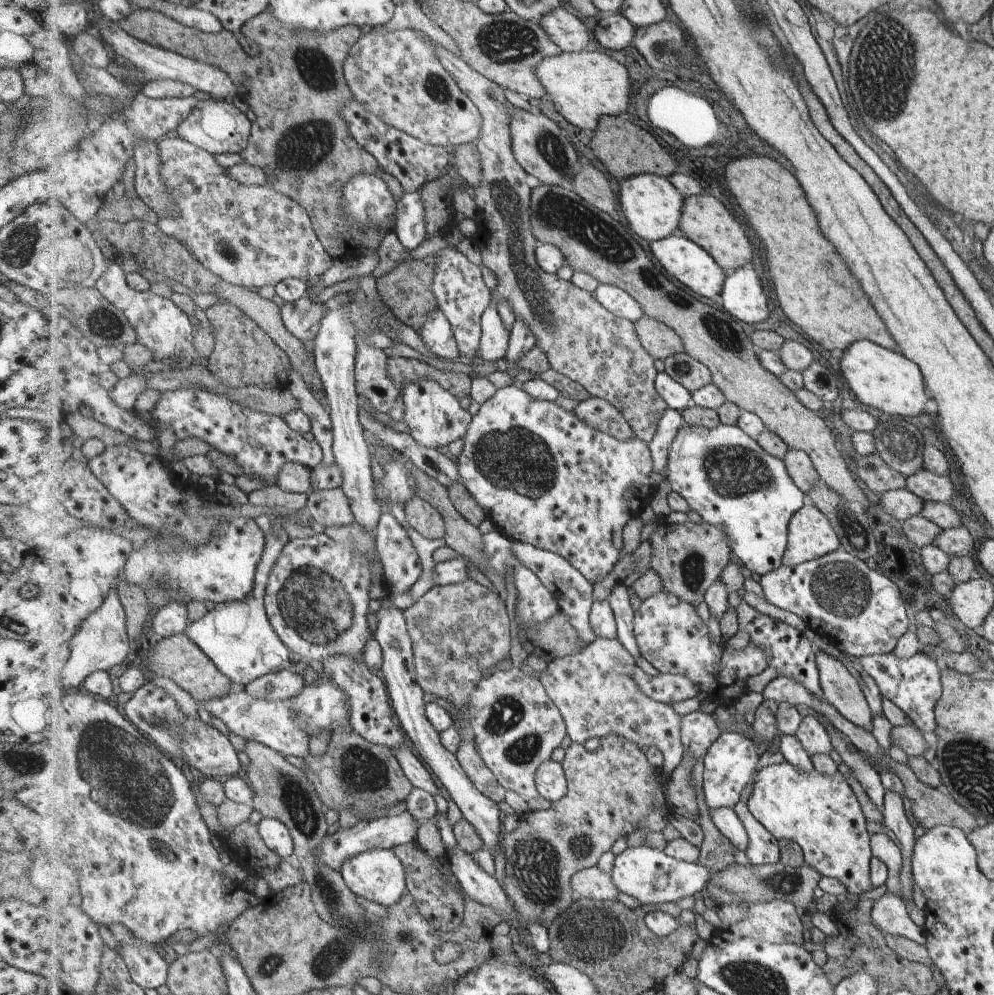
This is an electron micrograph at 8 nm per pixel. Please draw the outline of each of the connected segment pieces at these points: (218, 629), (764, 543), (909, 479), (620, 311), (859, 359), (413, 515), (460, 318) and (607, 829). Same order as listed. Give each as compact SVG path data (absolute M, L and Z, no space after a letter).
M271 516L271 532L266 534L266 547L257 569L254 589L247 599L218 603L203 618L191 622L186 629L194 643L197 643L209 658L219 667L223 674L235 683L235 687L248 685L250 682L280 670L291 667L291 649L281 640L269 620L265 595L271 571L281 556L282 550L289 544L289 534L280 527L287 517Z
M721 423L719 426L709 428L709 427L696 427L689 424L684 424L677 433L676 439L672 442L670 451L670 457L668 462L669 474L667 476L668 482L671 484L673 490L678 492L689 502L692 510L697 512L703 521L724 527L727 536L729 536L729 544L734 551L734 554L741 560L741 562L751 570L751 572L757 573L759 576L766 575L768 572L777 570L783 565L784 554L788 549L788 532L790 521L793 515L804 508L808 503L808 497L801 490L800 486L797 486L792 475L789 474L786 462L782 458L777 458L772 454L769 454L768 450L765 450L757 439L749 436L739 425L728 425Z
M919 468L904 479L904 487L923 502L949 503L949 500L955 496L956 490L947 476L937 476Z
M601 283L593 291L595 298L618 317L633 322L645 315L644 308L626 290L615 285Z
M869 339L853 341L850 348L843 352L840 370L849 388L867 406L879 408L892 418L906 419L924 412L927 396L921 374L917 366L899 352L895 354L894 350L877 346L873 341L869 342Z
M417 496L405 504L404 508L408 524L419 532L419 535L433 540L446 538L446 522L435 505Z
M445 248L435 254L435 262L437 257L440 258L440 264L436 264L436 275L434 276L434 284L432 286L434 288L434 295L440 304L440 310L443 311L451 321L461 351L462 360L470 362L475 358L477 351L480 349L482 316L492 303L492 290L487 288L487 284L485 284L485 280L483 280L483 274L481 274L481 268L473 264L465 254L457 250L452 250L451 248Z
M619 735L601 738L601 746L595 752L585 750L583 743L573 742L566 750L562 762L570 791L561 801L535 813L519 816L519 826L512 833L505 833L502 848L506 859L503 888L522 914L527 927L531 921L541 921L549 928L556 918L575 904L577 898L572 889L572 878L580 870L597 866L600 858L612 850L612 846L624 836L627 837L640 828L651 813L671 810L666 801L667 783L662 782L661 774L655 770L645 752L638 744Z

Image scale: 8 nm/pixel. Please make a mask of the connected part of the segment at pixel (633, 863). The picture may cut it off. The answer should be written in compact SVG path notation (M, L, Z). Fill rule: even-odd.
M650 846L629 847L623 851L616 857L611 875L621 892L637 898L643 905L663 905L687 896L702 895L713 876L708 868L701 866L701 862L680 861Z

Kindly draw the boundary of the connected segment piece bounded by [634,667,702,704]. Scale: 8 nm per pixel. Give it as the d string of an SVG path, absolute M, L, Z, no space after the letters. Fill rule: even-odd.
M637 667L634 679L640 684L641 690L644 690L645 694L662 703L681 702L687 698L695 698L702 692L702 686L694 683L693 679L685 675L660 673L651 676Z

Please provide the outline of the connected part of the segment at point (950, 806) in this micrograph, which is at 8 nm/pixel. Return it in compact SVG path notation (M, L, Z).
M891 760L889 767L899 777L905 796L910 801L910 810L925 830L945 824L967 833L977 826L974 816L967 813L960 804L953 802L949 793L919 781L907 763L902 765Z

